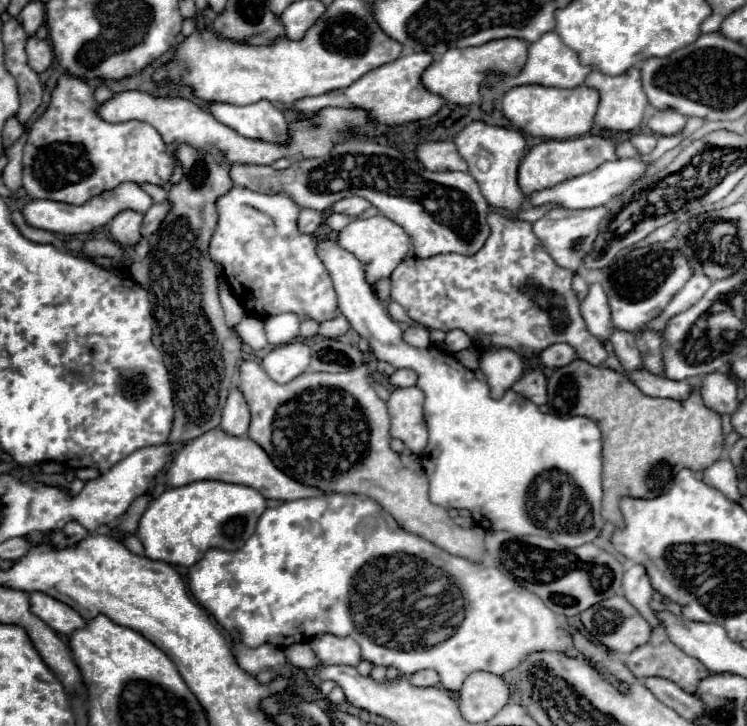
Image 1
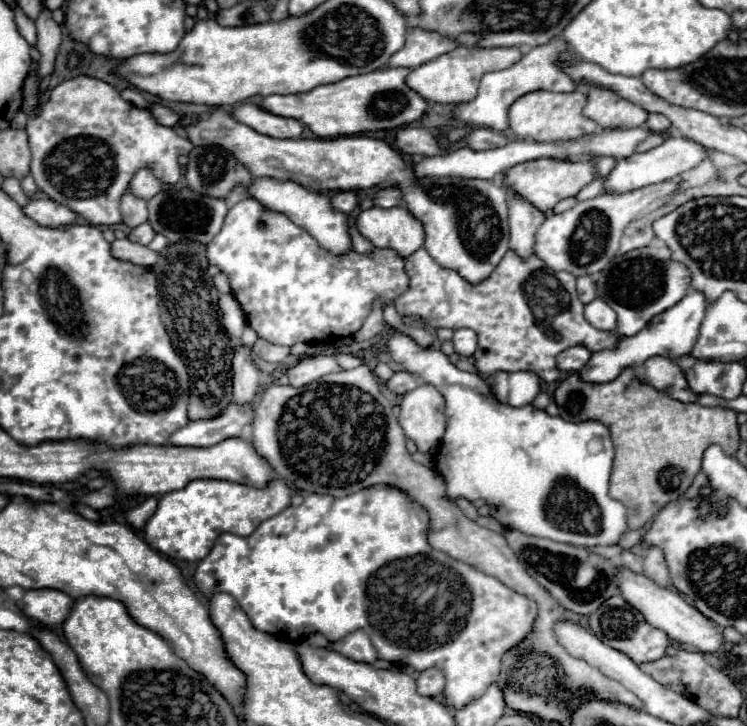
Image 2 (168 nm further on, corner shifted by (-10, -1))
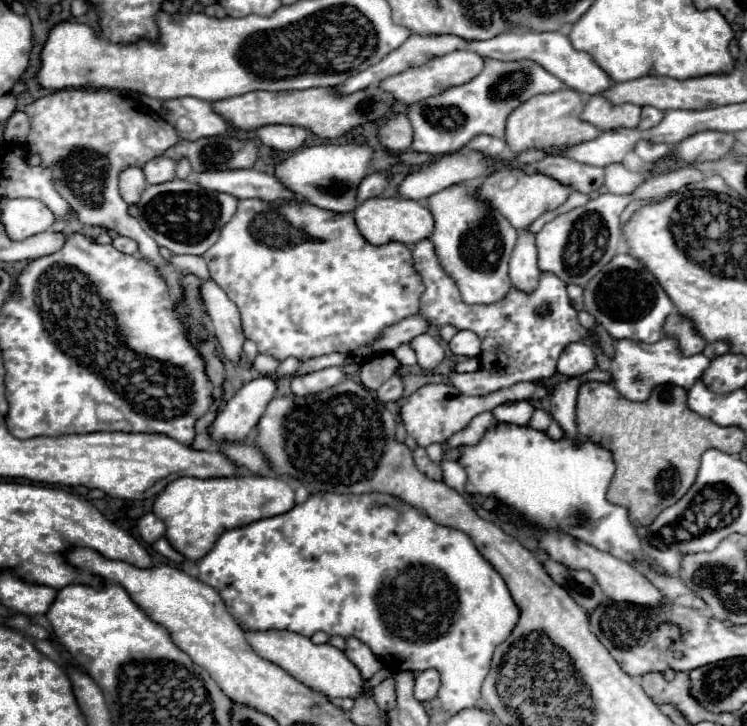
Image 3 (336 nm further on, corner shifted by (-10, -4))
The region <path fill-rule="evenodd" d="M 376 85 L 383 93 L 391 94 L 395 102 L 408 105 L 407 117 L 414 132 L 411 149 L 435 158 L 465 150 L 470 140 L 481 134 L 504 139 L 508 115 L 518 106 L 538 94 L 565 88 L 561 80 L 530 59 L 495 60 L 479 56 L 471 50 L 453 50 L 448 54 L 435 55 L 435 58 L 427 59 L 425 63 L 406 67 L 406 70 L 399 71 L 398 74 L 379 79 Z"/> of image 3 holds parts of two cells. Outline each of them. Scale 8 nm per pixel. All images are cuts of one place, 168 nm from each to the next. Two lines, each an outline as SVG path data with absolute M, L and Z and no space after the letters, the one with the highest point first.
M453 50L448 54L435 55L435 58L427 59L427 62L418 66L406 67L406 70L399 71L398 74L387 75L387 78L379 79L376 85L383 93L391 94L395 102L409 105L428 98L430 95L441 94L443 90L451 88L451 86L469 82L482 70L483 62L484 57L479 56L476 52Z
M484 58L482 70L469 82L451 86L451 88L443 90L441 94L430 95L428 98L408 105L407 117L414 132L411 149L425 152L437 158L465 150L470 140L481 134L504 139L508 115L518 106L533 98L533 96L557 92L563 88L565 88L565 85L561 80L530 59L502 61L495 60L495 58Z

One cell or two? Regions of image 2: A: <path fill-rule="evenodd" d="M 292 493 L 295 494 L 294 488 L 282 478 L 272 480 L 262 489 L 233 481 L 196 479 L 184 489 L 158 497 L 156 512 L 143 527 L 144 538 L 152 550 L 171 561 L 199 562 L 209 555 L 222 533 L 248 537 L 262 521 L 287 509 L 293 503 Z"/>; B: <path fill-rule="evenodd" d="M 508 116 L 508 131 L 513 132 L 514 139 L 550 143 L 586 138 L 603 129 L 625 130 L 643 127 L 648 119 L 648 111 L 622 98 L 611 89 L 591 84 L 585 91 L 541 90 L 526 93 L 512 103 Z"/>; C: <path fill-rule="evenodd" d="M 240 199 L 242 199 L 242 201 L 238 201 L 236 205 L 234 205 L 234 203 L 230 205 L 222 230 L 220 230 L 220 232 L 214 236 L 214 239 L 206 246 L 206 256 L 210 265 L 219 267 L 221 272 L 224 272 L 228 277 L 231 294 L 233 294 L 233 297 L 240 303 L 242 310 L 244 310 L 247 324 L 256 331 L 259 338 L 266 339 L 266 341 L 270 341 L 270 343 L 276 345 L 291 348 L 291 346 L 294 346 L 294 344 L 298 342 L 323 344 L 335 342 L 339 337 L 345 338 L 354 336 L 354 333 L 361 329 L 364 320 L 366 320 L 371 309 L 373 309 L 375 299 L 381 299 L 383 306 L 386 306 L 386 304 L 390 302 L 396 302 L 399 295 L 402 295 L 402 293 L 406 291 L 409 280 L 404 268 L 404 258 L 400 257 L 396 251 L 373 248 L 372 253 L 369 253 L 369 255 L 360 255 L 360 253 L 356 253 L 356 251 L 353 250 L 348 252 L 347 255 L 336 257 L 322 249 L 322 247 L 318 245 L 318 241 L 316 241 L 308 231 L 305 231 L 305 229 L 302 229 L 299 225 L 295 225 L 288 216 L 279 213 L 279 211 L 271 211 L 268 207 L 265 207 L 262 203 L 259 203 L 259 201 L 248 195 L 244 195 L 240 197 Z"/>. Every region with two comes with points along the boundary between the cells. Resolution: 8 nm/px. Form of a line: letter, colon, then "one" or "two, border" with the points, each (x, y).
A: one
B: two, border (585, 91), (586, 103), (583, 106), (582, 112), (591, 118), (600, 129)
C: one

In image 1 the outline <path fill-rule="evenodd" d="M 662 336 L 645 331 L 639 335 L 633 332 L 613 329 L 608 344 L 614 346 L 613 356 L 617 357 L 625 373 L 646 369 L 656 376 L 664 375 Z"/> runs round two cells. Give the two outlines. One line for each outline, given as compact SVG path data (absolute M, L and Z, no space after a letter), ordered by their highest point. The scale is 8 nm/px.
M613 329L609 346L614 346L613 356L617 357L625 373L645 369L643 359L636 347L635 333Z
M645 331L635 335L636 347L640 350L645 369L656 376L664 375L662 336L656 332Z

